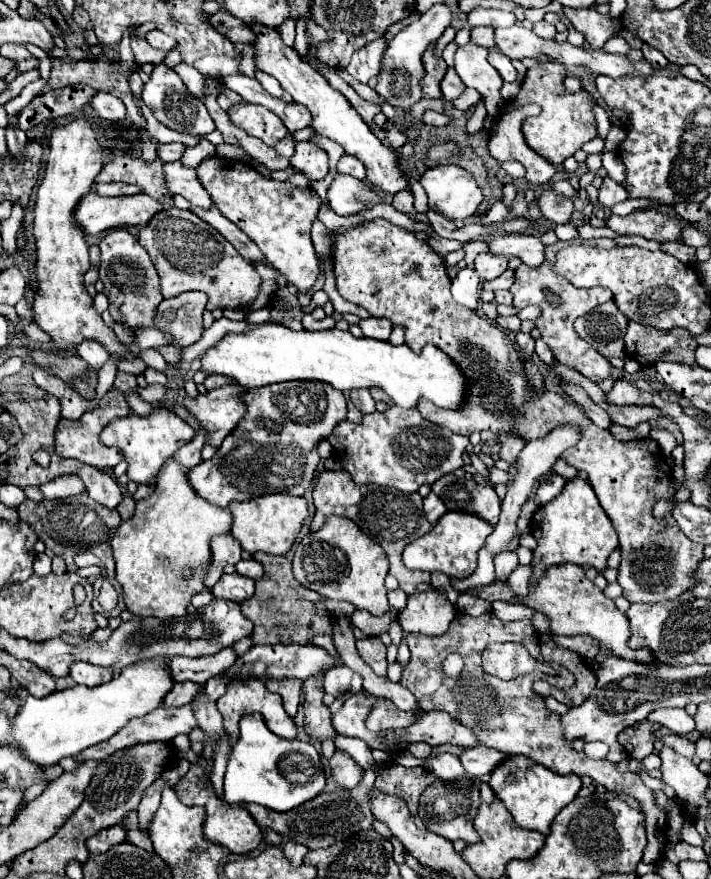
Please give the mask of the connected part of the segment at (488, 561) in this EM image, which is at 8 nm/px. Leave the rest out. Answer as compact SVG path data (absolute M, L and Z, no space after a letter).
M483 546L478 552L477 568L475 572L465 579L451 578L451 587L458 593L463 593L468 589L486 586L493 582L495 578L495 567L493 556L488 549Z

